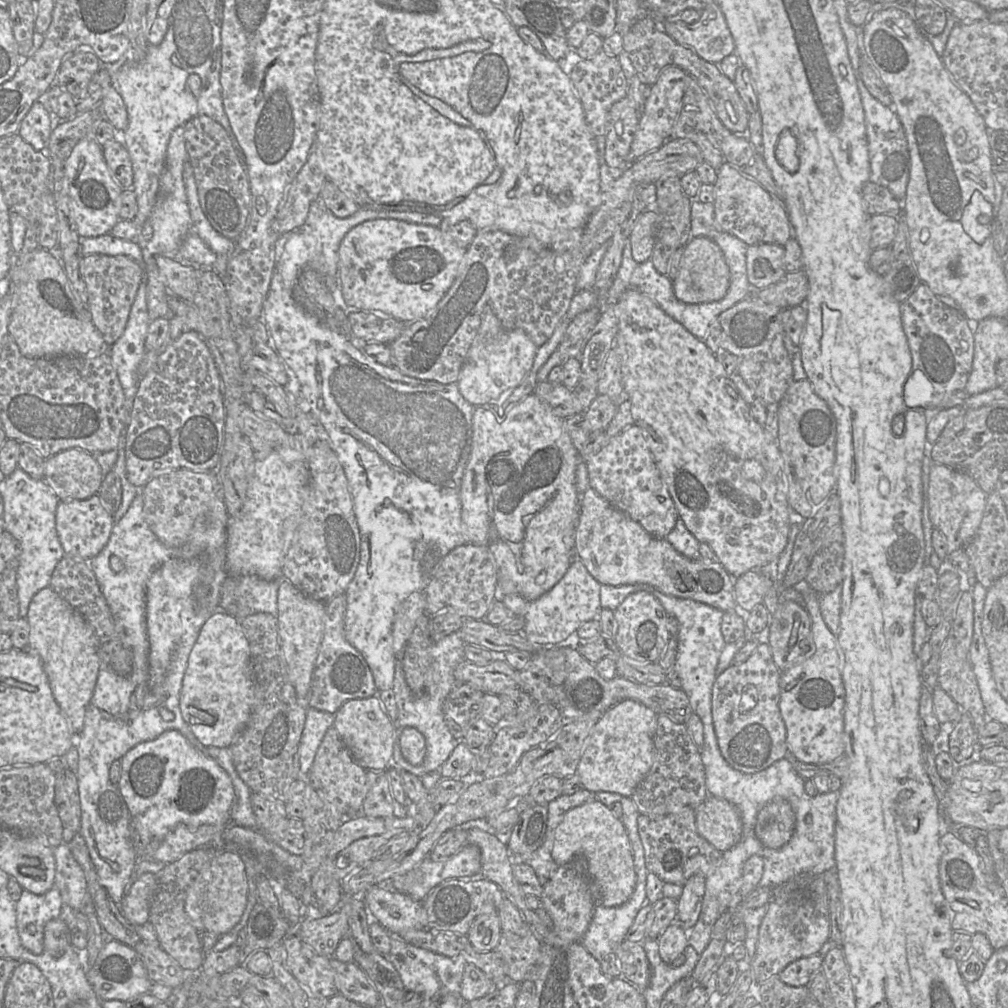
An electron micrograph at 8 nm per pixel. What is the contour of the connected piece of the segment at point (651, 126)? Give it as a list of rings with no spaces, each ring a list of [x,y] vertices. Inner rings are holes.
[[[670,65],[662,70],[657,81],[650,87],[642,116],[640,117],[631,148],[626,156],[626,167],[638,158],[658,149],[671,138],[673,125],[682,106],[685,89],[691,76],[683,69]]]

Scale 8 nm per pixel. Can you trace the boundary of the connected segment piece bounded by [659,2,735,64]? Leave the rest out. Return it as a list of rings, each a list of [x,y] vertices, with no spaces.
[[[717,3],[706,4],[695,23],[687,24],[677,16],[668,17],[659,25],[674,40],[693,49],[705,61],[719,64],[735,51],[733,37]]]

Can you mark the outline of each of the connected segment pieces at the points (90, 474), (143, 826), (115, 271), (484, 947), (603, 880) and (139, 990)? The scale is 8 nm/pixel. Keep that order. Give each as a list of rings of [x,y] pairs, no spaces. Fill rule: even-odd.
[[[71,448],[45,461],[44,480],[60,501],[98,495],[104,474],[89,452]]]
[[[167,730],[154,740],[137,744],[121,758],[121,766],[117,787],[130,813],[134,835],[142,847],[154,840],[162,840],[179,824],[196,828],[201,825],[225,827],[230,823],[235,792],[229,775],[214,759],[194,747],[180,732]]]
[[[92,254],[82,257],[79,264],[86,285],[87,307],[95,327],[108,347],[122,335],[129,318],[131,306],[143,279],[143,269],[125,255],[108,256]]]
[[[498,911],[478,915],[467,933],[473,948],[480,952],[494,950],[502,936],[501,920]]]
[[[595,799],[569,810],[554,833],[552,857],[557,865],[581,860],[594,890],[596,903],[616,907],[625,903],[636,887],[636,872],[628,833],[621,819]]]
[[[113,938],[104,942],[95,962],[87,970],[87,979],[101,1001],[126,1002],[141,994],[149,993],[152,987],[147,970],[134,948]]]

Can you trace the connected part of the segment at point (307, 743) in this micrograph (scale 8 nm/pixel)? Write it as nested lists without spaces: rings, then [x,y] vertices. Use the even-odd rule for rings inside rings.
[[[307,708],[306,719],[304,728],[301,734],[298,756],[299,756],[299,770],[301,774],[307,775],[307,781],[309,781],[309,771],[313,765],[316,753],[327,730],[334,726],[335,714],[331,714],[324,711],[319,711],[314,708]]]

